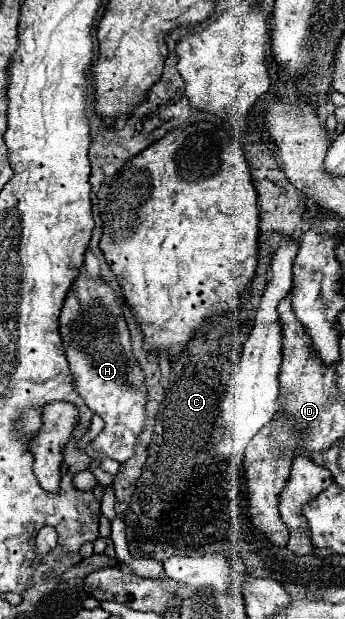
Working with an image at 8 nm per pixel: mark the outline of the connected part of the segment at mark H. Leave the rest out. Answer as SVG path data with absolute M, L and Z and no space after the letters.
M84 271L68 291L60 315L60 335L64 341L70 371L76 379L76 391L86 405L104 419L106 429L92 441L92 446L104 455L124 463L132 457L138 435L144 427L146 385L140 365L130 347L130 335L122 315L122 301L102 279L92 281Z

